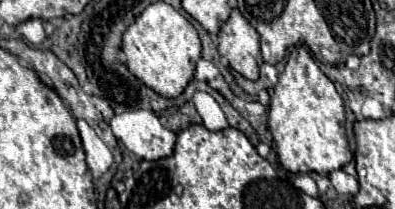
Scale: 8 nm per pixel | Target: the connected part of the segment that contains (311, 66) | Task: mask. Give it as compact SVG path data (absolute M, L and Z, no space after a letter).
M295 47L287 59L269 105L269 131L277 145L277 157L283 169L291 173L327 175L345 167L353 153L345 137L345 109L329 77L317 67L307 47Z

